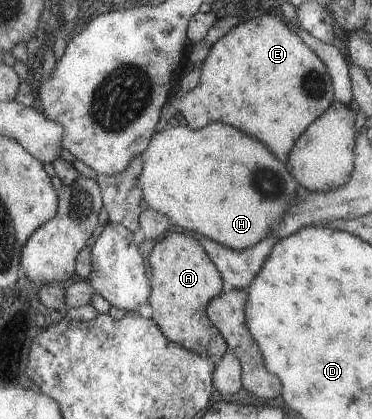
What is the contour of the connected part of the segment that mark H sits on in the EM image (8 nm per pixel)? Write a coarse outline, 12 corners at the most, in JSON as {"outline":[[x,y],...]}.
{"outline":[[220,122],[162,129],[139,159],[148,209],[230,249],[298,193]]}

